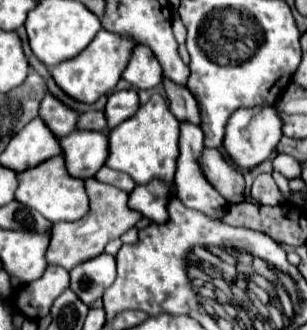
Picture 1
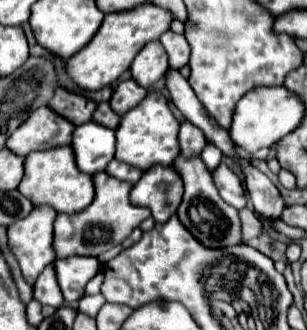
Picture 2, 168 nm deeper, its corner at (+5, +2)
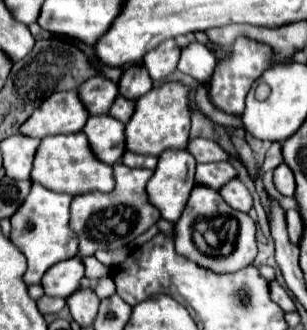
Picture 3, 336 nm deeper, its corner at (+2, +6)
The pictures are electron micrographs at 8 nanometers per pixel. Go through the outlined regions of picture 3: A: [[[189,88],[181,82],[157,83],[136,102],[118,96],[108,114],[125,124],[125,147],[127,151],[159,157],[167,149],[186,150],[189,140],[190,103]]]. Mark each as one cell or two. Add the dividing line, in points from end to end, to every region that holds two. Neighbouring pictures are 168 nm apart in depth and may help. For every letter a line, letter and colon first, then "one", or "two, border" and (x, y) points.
A: two, border (135, 102), (134, 110), (126, 124)

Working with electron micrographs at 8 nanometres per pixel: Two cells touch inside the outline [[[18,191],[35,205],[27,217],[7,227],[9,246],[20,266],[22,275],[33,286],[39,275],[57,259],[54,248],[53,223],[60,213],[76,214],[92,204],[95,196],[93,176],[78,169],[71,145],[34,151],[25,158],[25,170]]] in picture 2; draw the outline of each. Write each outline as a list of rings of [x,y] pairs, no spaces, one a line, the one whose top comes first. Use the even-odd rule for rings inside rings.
[[[59,145],[29,153],[25,158],[23,179],[17,188],[35,206],[50,205],[58,214],[83,212],[92,204],[95,196],[93,176],[78,169],[71,145]]]
[[[50,205],[35,206],[30,214],[27,214],[27,217],[19,219],[7,227],[9,246],[16,256],[22,275],[28,285],[33,286],[47,265],[53,264],[57,259],[53,245],[55,241],[53,223],[57,215],[59,214],[56,209]]]

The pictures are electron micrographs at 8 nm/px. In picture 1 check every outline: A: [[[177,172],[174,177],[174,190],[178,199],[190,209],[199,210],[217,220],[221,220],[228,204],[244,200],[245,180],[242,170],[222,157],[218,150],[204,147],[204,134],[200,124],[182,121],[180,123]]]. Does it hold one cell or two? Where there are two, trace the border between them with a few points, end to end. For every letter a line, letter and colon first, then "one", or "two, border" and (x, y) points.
A: two, border (204, 147), (197, 160), (199, 170), (227, 204)

